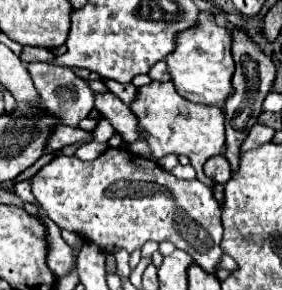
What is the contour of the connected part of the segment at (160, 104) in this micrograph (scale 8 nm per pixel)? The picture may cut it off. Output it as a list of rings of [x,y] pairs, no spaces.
[[[171,80],[169,82],[151,82],[147,86],[137,88],[137,98],[129,104],[131,112],[137,116],[137,126],[145,134],[143,140],[151,146],[153,158],[159,160],[167,154],[185,154],[193,168],[197,170],[197,178],[205,182],[210,188],[214,182],[203,176],[203,164],[207,158],[221,154],[225,146],[225,116],[223,110],[217,106],[195,104],[177,94]]]

